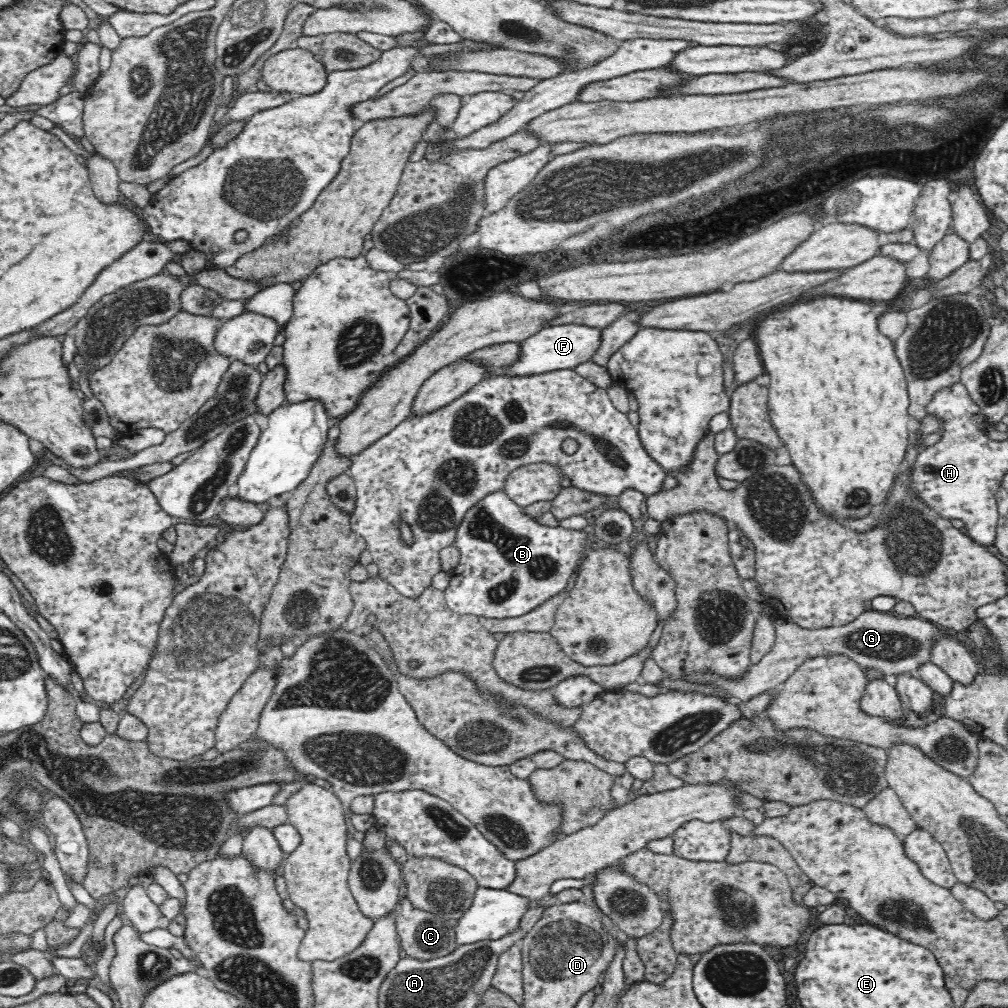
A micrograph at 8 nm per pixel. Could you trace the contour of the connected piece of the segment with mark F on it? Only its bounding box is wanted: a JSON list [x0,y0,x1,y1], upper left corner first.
[492,324,602,374]

